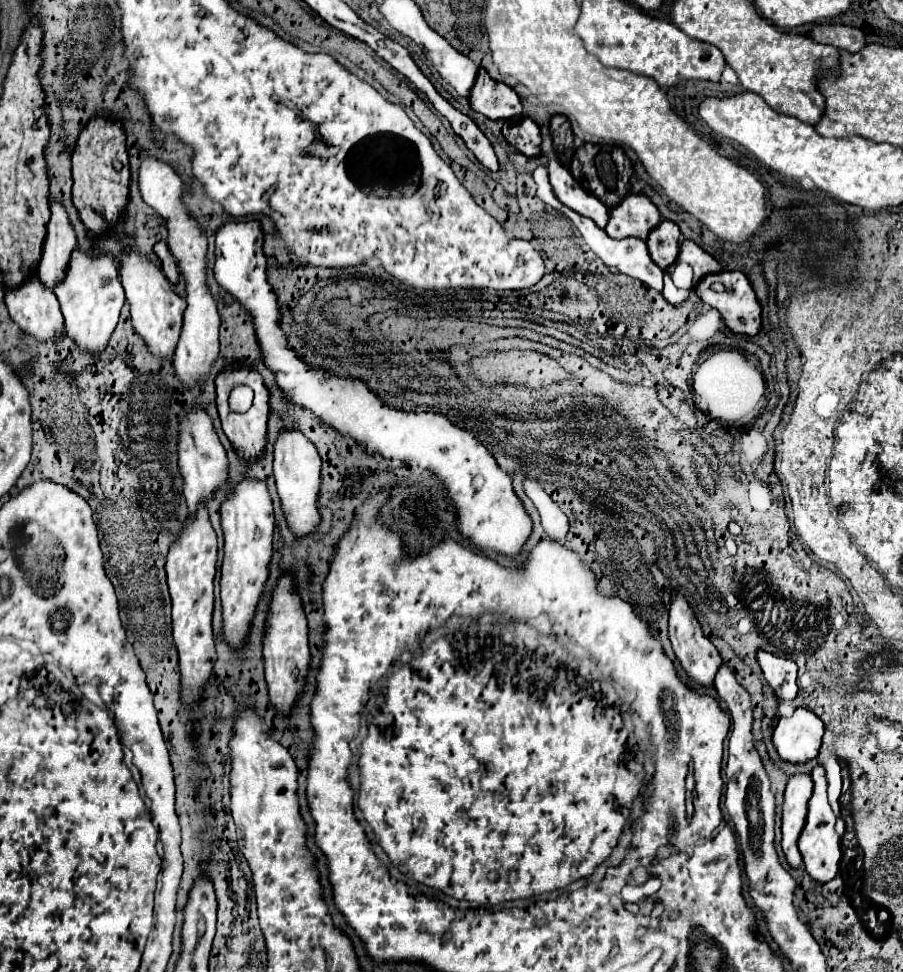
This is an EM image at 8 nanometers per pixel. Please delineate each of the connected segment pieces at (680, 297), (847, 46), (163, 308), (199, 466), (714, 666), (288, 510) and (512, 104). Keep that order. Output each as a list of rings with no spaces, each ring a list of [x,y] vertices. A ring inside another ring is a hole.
[[[664,272],[664,290],[662,290],[662,296],[664,296],[670,304],[674,304],[674,306],[682,304],[682,302],[688,298],[688,294],[690,294],[688,290],[678,290],[678,288],[674,286],[670,274]]]
[[[816,24],[812,26],[810,36],[816,42],[832,44],[848,52],[858,52],[864,46],[864,32],[860,28],[844,26],[844,24]]]
[[[134,252],[122,254],[120,258],[122,258],[120,278],[126,292],[126,300],[132,310],[134,330],[140,334],[152,356],[170,360],[174,356],[174,346],[178,346],[178,338],[182,332],[182,314],[186,310],[186,300],[172,290],[166,276],[156,266],[152,266],[150,260]]]
[[[194,408],[188,412],[186,418],[182,418],[180,426],[180,444],[178,444],[178,458],[180,458],[180,470],[184,478],[184,496],[188,502],[188,508],[192,514],[198,512],[200,504],[208,504],[210,498],[214,498],[216,490],[228,482],[228,456],[224,446],[220,444],[210,416]]]
[[[674,594],[672,606],[670,606],[670,642],[674,648],[674,654],[680,662],[680,666],[684,668],[684,672],[700,686],[704,688],[712,688],[714,686],[714,674],[718,674],[720,666],[722,666],[722,656],[718,654],[716,646],[702,634],[702,628],[692,612],[692,608],[688,606],[686,598],[680,594]]]
[[[288,430],[280,434],[274,446],[274,478],[276,478],[282,512],[294,538],[306,538],[310,534],[316,534],[322,522],[322,516],[318,510],[318,494],[322,484],[320,466],[322,466],[322,460],[316,448],[300,432]]]
[[[482,68],[470,90],[468,100],[476,112],[492,120],[504,120],[504,118],[514,118],[522,114],[522,104],[518,94],[504,82],[492,80],[490,74]]]

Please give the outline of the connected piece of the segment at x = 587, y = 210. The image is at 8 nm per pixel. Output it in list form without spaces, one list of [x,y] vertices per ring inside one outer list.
[[[550,158],[546,168],[548,168],[550,184],[556,198],[568,208],[572,208],[574,212],[592,218],[600,228],[604,228],[608,222],[606,206],[602,206],[602,202],[598,202],[594,194],[590,194],[588,190],[582,190],[582,186],[574,182],[574,176],[570,174],[570,170],[564,164],[560,164],[556,158]]]

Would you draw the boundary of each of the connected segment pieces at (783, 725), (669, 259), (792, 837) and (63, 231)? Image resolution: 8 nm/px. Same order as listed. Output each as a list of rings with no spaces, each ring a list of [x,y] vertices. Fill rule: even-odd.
[[[798,708],[790,718],[780,718],[774,728],[774,748],[784,762],[806,764],[820,752],[824,734],[822,720],[806,710]]]
[[[662,220],[646,238],[652,260],[666,270],[678,256],[680,246],[680,228],[672,220]]]
[[[796,774],[788,780],[782,806],[782,850],[792,868],[802,864],[796,840],[804,828],[808,800],[812,796],[812,778],[806,774]]]
[[[50,202],[52,218],[48,222],[48,234],[42,248],[42,262],[38,266],[38,278],[42,286],[54,290],[54,284],[62,282],[66,262],[76,248],[76,234],[68,222],[66,210],[60,204]]]

